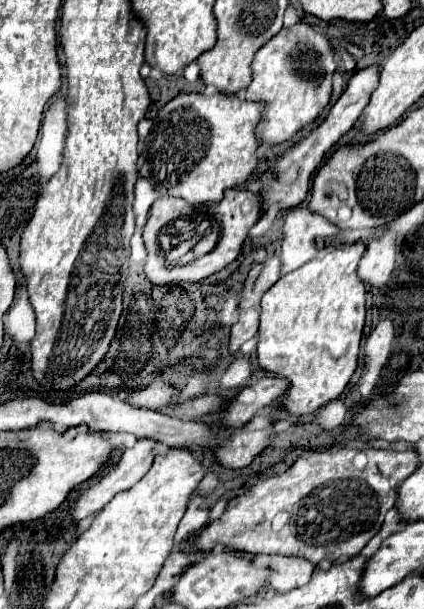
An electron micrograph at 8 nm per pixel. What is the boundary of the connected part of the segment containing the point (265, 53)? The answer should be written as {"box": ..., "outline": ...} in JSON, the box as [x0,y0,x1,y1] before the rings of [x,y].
{"box":[246,22,336,146],"outline":[[[306,22],[280,30],[268,44],[264,44],[252,60],[252,84],[246,90],[246,100],[264,102],[262,120],[256,126],[258,142],[270,146],[284,144],[304,126],[314,124],[330,102],[336,68],[336,54],[330,40]]]}

